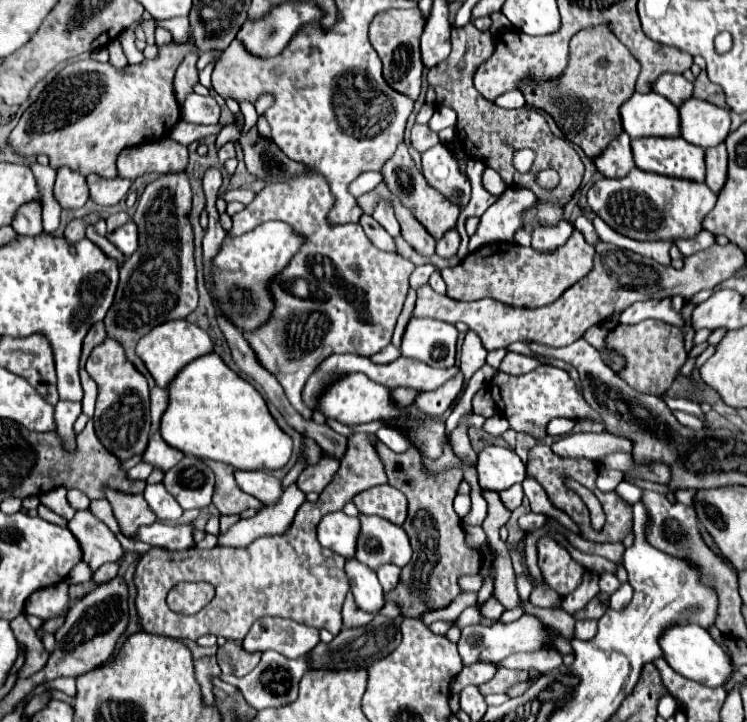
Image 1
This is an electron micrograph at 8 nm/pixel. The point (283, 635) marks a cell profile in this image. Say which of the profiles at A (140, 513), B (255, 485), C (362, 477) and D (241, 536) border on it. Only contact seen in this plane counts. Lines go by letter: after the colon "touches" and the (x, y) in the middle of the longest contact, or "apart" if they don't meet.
A: apart
B: apart
C: touches (283, 618)
D: apart

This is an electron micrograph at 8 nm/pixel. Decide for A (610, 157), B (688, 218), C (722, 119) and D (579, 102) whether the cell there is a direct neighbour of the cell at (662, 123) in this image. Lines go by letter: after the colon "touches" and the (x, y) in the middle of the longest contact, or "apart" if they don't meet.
A: touches (627, 134)
B: apart
C: touches (679, 121)
D: touches (619, 111)

